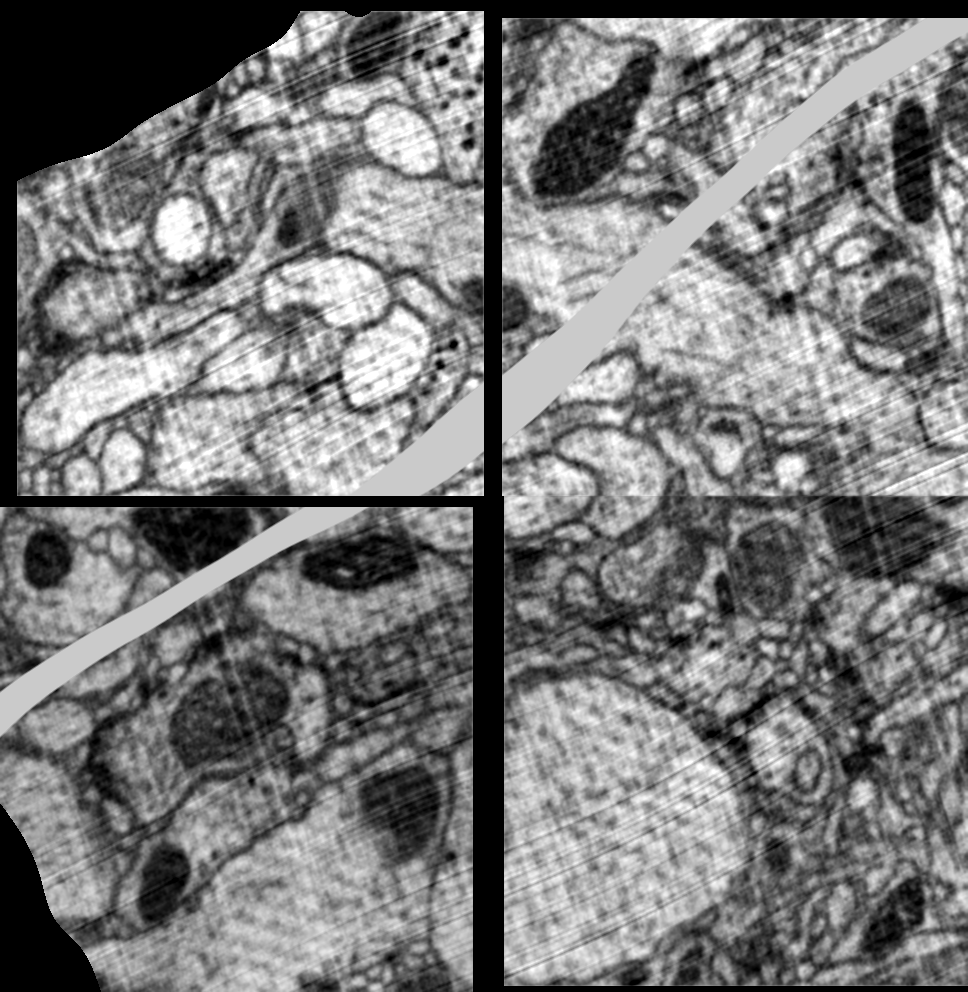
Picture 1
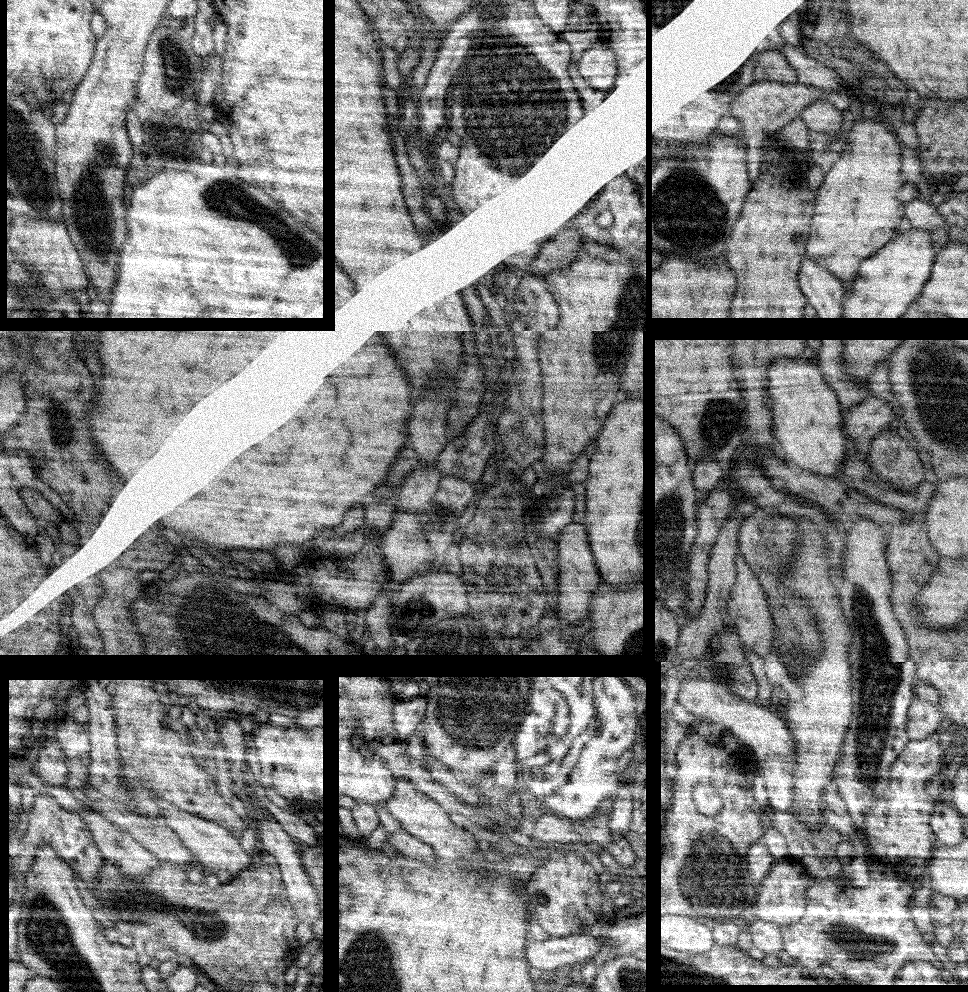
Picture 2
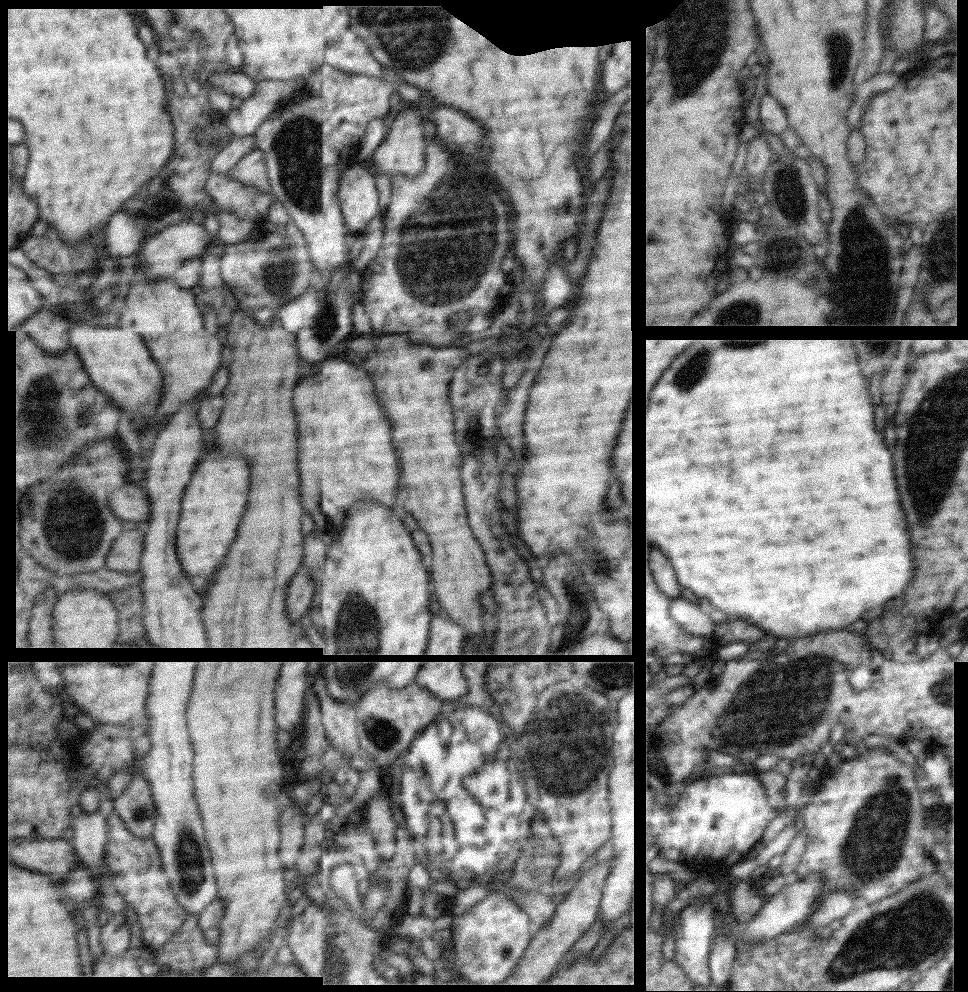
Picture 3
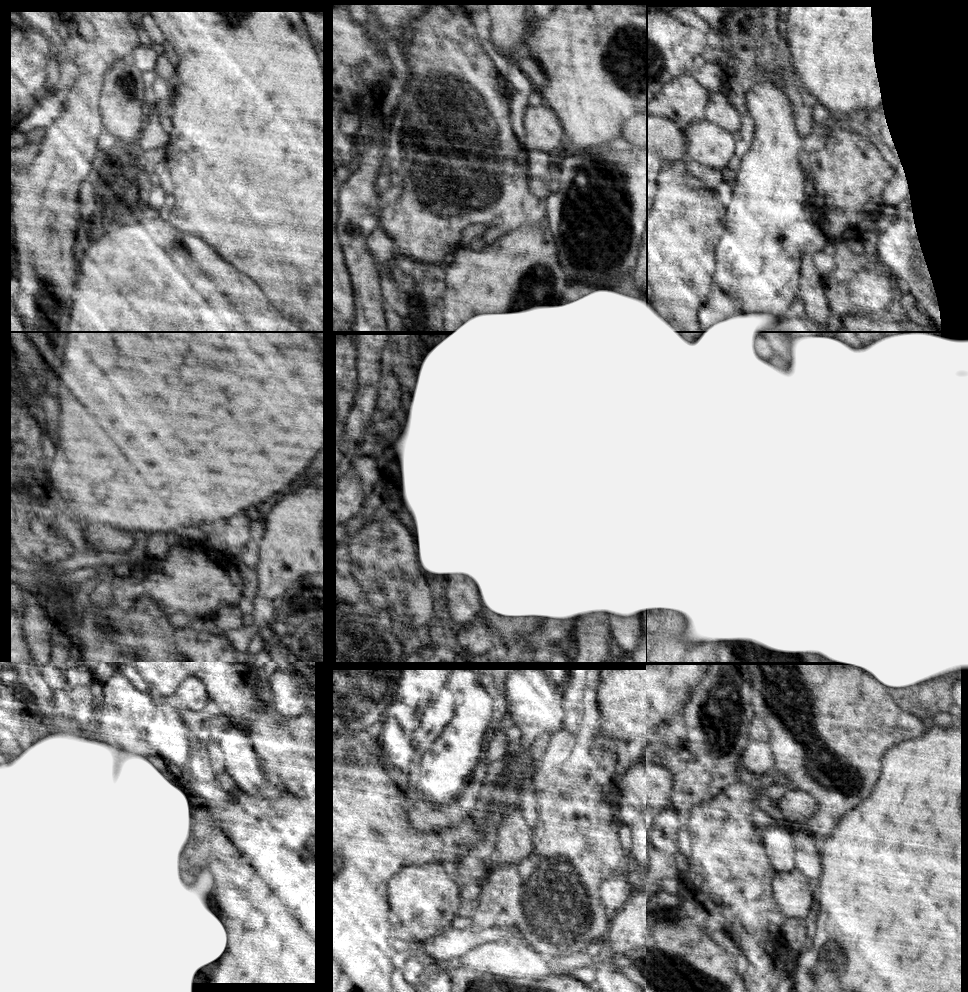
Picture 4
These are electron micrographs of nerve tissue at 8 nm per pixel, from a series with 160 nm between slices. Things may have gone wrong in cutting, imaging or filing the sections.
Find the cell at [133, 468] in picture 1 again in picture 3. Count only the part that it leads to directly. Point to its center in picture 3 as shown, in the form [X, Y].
[162, 255]

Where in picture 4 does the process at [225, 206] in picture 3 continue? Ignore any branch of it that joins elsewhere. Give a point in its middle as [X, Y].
[657, 133]

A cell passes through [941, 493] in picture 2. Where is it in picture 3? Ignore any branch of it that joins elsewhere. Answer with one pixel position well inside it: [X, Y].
[84, 623]

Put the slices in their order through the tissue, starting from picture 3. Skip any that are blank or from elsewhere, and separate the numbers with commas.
3, 2, 4, 1

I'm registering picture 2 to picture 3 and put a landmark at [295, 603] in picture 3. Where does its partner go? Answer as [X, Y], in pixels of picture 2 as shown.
[750, 538]

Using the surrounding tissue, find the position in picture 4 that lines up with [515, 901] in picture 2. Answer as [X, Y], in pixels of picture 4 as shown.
[367, 899]

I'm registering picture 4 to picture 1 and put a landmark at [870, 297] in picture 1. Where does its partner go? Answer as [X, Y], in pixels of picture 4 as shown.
[572, 877]

